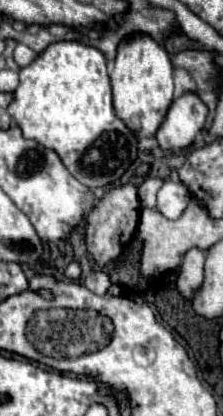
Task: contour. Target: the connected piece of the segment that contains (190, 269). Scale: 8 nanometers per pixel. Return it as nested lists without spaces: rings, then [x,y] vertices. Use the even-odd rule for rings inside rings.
[[[192,248],[186,252],[184,262],[180,266],[180,274],[176,282],[178,292],[190,300],[202,286],[202,278],[204,278],[204,252]]]

